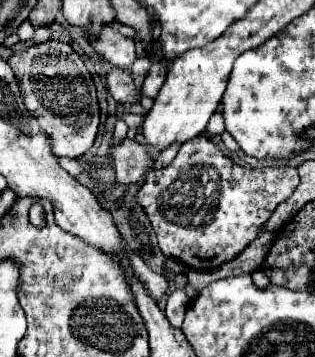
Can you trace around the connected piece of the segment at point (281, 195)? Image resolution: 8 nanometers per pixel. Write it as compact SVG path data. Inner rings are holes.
M198 135L184 143L176 159L160 171L150 171L144 185L136 193L136 203L146 211L160 249L166 257L174 257L192 269L214 269L228 263L244 251L258 235L260 227L270 219L278 203L288 199L298 187L298 171L294 167L264 167L264 169L242 169L238 163L228 159L208 137Z

